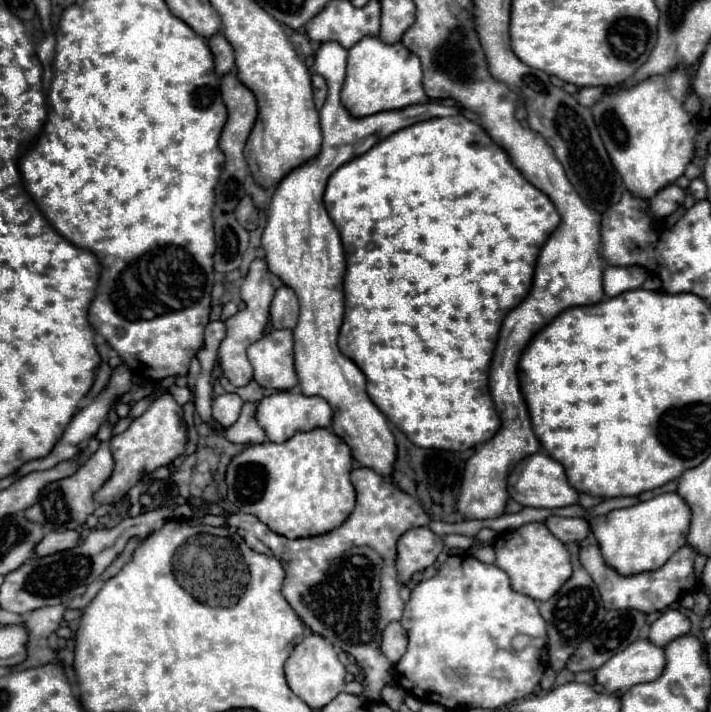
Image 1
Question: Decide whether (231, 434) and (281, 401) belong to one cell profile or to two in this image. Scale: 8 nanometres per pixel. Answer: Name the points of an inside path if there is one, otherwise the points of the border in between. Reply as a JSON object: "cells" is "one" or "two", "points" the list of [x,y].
{"cells":"two","points":[[257,403],[259,423],[260,426],[263,427],[264,432],[266,433],[267,441]]}

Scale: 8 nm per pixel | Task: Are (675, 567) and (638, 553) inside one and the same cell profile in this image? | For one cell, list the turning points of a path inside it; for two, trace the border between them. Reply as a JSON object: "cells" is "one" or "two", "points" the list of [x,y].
{"cells":"two","points":[[597,544],[608,566],[611,566],[620,574],[632,575],[657,570],[687,543]]}

